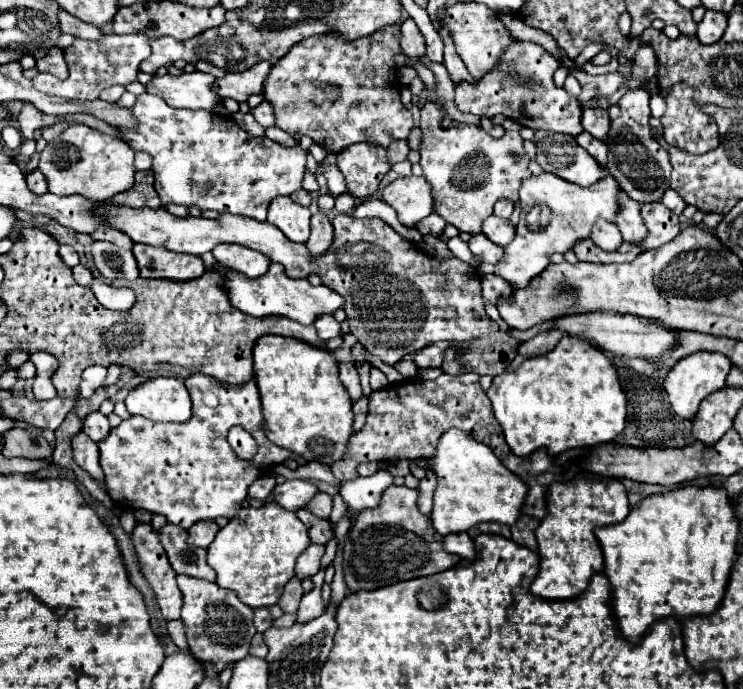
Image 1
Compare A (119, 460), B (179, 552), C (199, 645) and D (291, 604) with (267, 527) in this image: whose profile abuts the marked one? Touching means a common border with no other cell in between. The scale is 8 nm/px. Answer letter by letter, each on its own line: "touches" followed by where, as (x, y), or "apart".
A: touches (236, 514)
B: touches (210, 566)
C: touches (235, 594)
D: touches (283, 589)

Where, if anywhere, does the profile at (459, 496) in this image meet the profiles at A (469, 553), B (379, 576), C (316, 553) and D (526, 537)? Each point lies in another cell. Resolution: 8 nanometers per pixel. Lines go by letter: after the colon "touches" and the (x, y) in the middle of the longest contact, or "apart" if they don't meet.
A: touches (454, 532)
B: touches (433, 527)
C: apart
D: touches (516, 520)

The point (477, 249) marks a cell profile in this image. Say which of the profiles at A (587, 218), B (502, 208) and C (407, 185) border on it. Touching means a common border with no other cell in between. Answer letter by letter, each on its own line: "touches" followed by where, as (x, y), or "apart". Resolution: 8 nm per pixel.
A: touches (501, 257)
B: apart
C: apart

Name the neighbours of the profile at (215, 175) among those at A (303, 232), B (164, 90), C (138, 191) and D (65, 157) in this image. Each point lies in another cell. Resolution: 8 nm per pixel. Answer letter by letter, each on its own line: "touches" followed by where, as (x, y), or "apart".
A: touches (271, 201)
B: touches (185, 108)
C: touches (154, 187)
D: touches (127, 144)

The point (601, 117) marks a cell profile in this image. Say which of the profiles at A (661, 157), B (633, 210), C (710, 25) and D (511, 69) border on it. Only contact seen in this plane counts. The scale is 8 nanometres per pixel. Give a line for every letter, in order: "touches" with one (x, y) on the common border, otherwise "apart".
A: touches (608, 130)
B: apart
C: apart
D: touches (581, 120)

